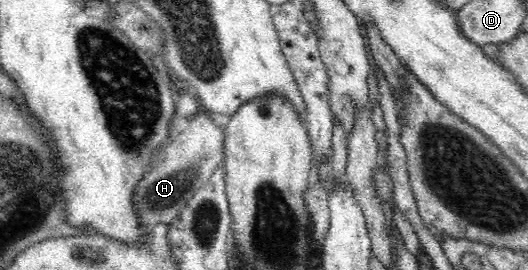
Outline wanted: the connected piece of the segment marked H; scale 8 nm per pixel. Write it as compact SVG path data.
M202 111L190 118L185 131L177 133L165 145L163 158L144 174L134 192L134 207L140 223L148 228L155 224L169 225L178 218L193 194L210 180L218 166L225 164L224 140L226 131L217 126L209 113Z

